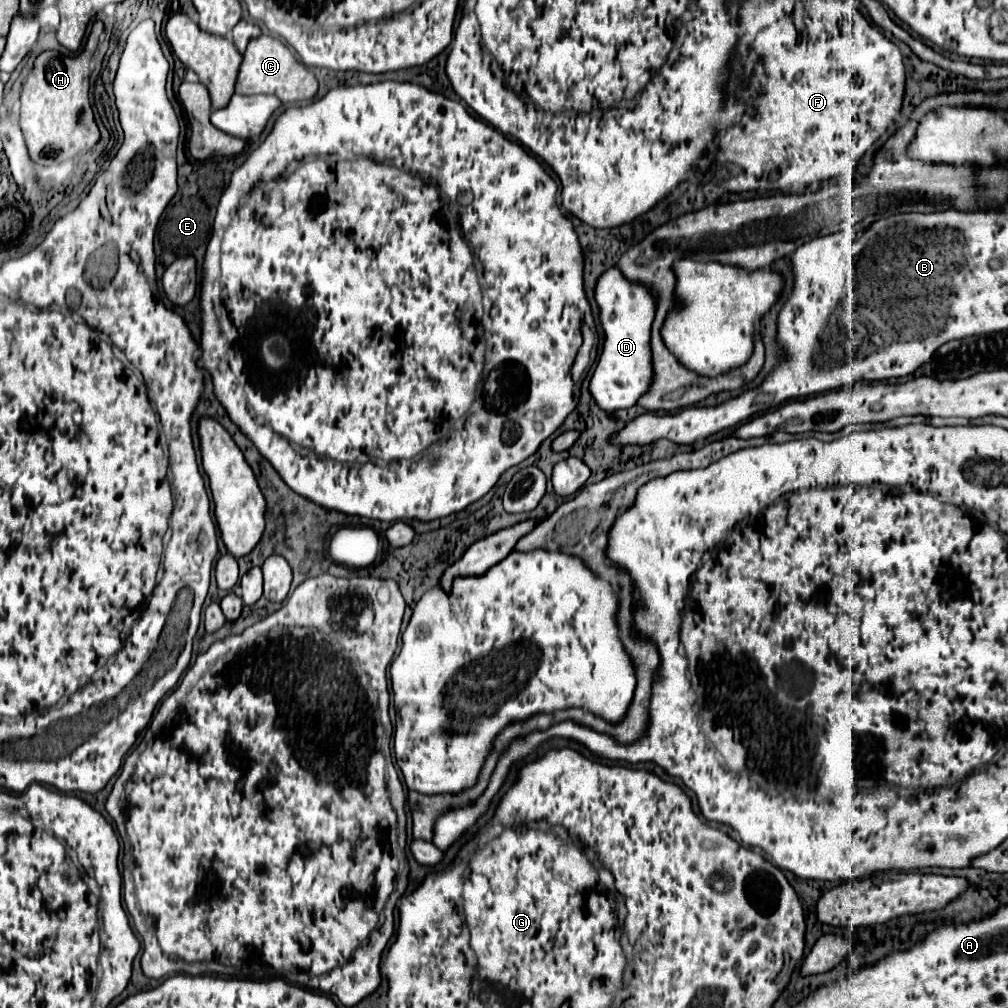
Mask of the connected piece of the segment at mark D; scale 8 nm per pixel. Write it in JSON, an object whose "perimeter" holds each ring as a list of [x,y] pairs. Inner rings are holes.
{"perimeter":[[[616,267],[604,271],[596,281],[594,299],[600,307],[600,325],[604,331],[604,345],[598,357],[594,375],[590,379],[590,395],[604,411],[616,411],[632,407],[638,397],[652,383],[650,363],[650,325],[654,321],[656,303],[648,293],[648,287],[630,283],[620,275]]]}

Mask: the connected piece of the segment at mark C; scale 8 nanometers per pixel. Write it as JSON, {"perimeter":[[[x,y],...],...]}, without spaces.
{"perimeter":[[[260,35],[258,39],[252,39],[252,43],[248,43],[236,81],[238,95],[276,95],[282,103],[300,103],[314,99],[316,91],[318,81],[314,73],[304,67],[282,41],[270,35]]]}

